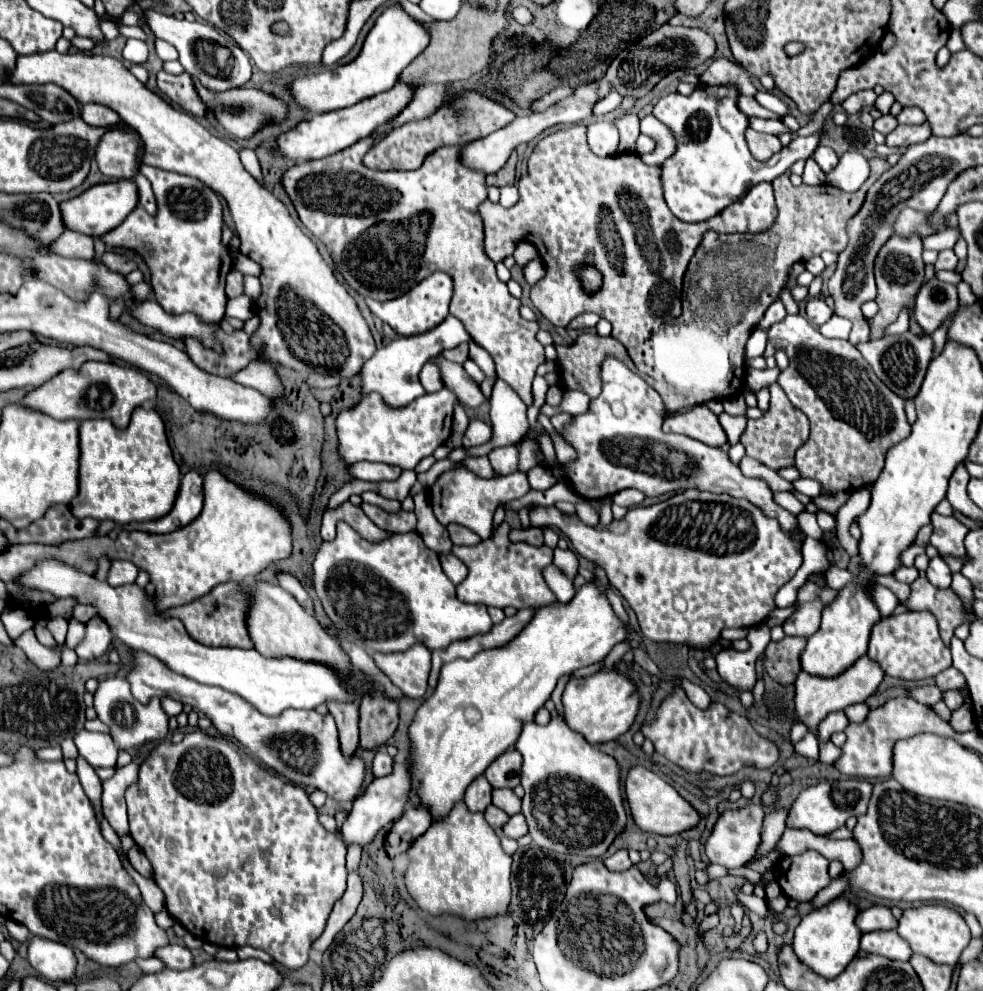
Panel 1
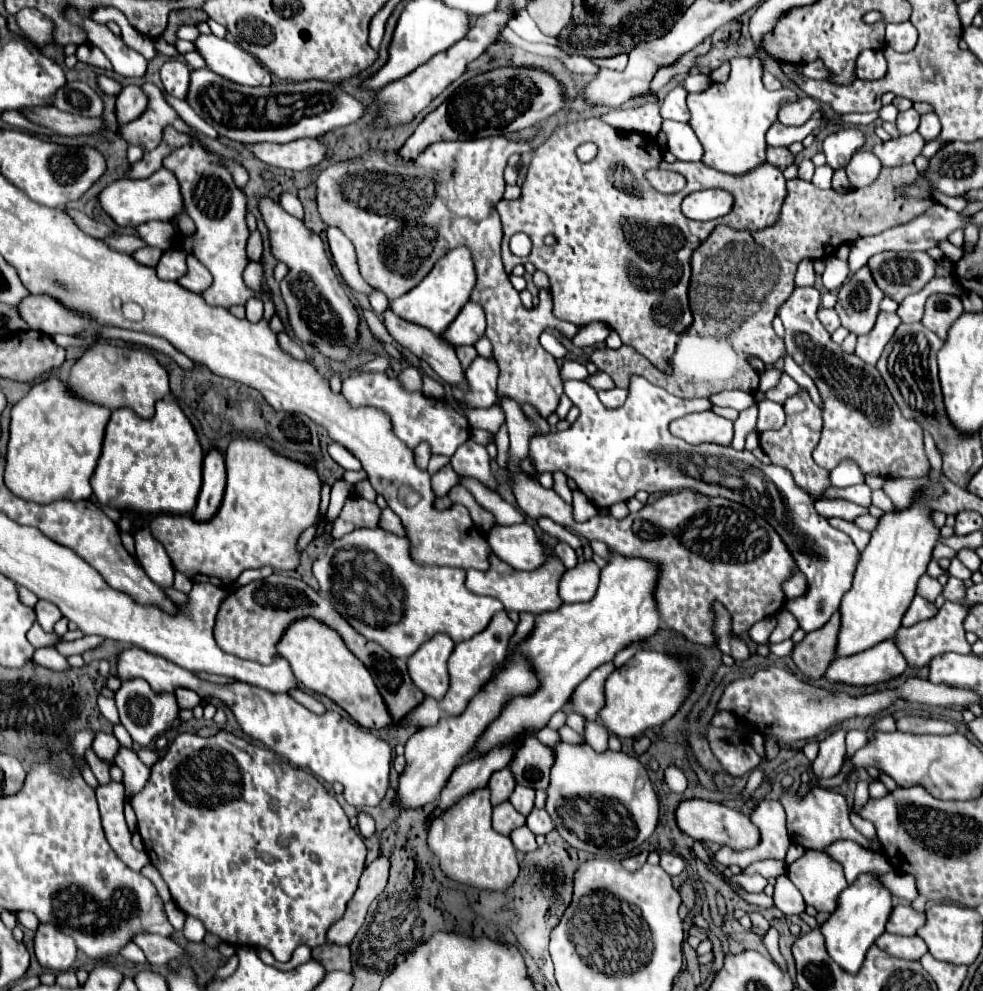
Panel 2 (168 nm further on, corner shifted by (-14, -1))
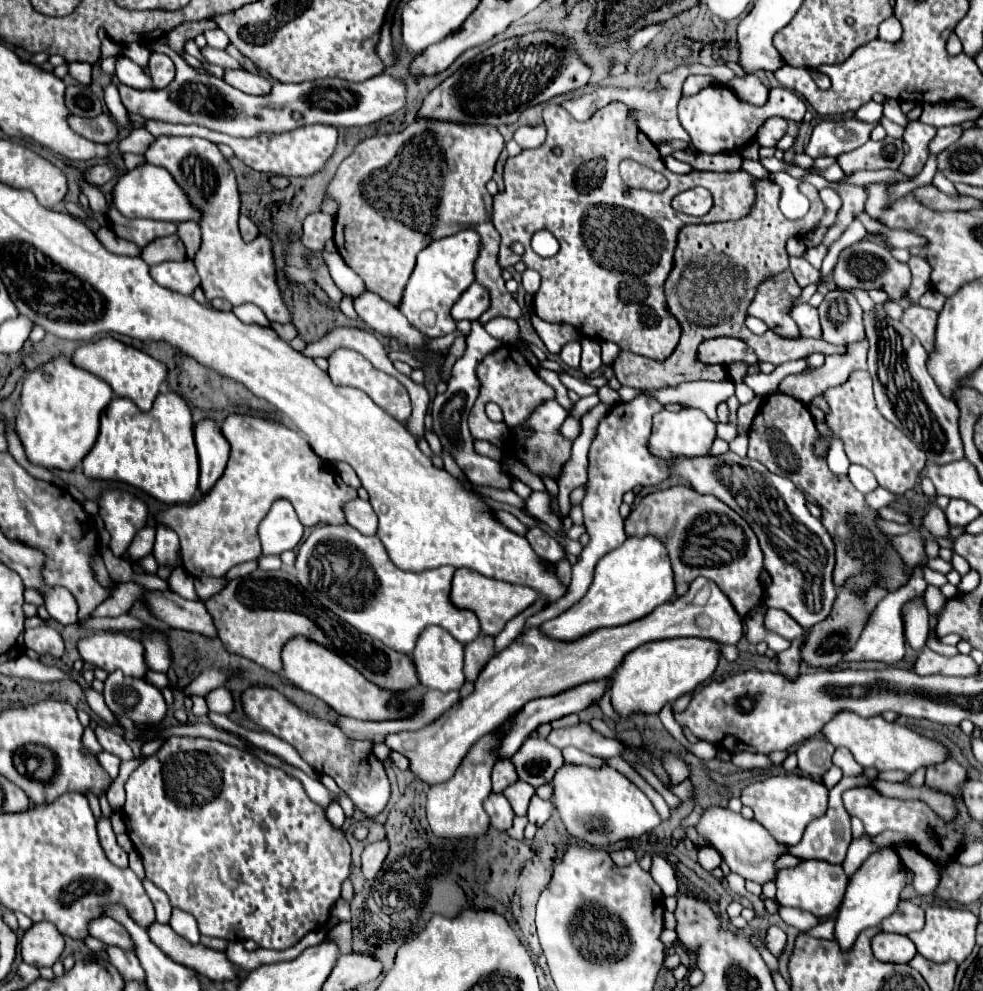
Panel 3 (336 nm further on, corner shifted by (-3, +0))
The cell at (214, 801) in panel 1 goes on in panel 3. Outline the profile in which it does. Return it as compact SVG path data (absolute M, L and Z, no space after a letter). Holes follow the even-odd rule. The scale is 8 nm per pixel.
M171 736L159 752L153 756L145 758L139 768L129 776L127 784L127 802L123 806L123 820L127 824L127 834L131 842L135 844L135 850L143 858L145 874L147 878L161 888L173 908L179 908L183 912L189 912L197 924L199 932L203 936L211 938L225 938L225 940L255 940L261 948L271 948L271 950L285 950L295 946L307 932L323 926L329 920L333 904L341 896L341 884L349 878L349 868L351 868L351 846L345 840L343 832L333 828L327 818L325 810L317 806L303 790L301 782L287 776L281 768L269 766L257 756L239 750L235 746L221 744L217 740L209 738L187 738L187 736Z

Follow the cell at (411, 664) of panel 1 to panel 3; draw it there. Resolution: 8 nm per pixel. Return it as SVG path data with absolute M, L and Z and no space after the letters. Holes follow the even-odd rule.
M427 628L419 636L419 644L411 654L419 672L419 682L427 688L451 692L465 684L463 644L443 632L443 628Z

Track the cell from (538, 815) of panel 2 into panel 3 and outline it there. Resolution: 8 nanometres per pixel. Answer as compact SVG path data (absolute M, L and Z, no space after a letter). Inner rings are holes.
M533 796L533 798L531 798L531 804L529 804L527 818L529 818L529 822L533 822L535 826L543 826L543 824L549 820L553 808L555 808L555 806L553 806L551 800L543 800L543 798L539 798L539 796Z

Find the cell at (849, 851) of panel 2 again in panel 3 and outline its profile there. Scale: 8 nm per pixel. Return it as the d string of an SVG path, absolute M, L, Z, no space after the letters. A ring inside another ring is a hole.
M845 776L837 786L833 786L829 790L829 808L825 812L825 816L813 820L805 834L803 834L803 840L797 844L797 846L789 846L789 852L795 854L795 856L801 856L803 860L805 858L817 858L817 860L827 860L831 864L841 864L845 860L845 854L847 854L847 848L851 844L851 816L847 814L845 806L843 806L843 800L841 800L841 794L853 786L865 786L870 785L876 778L866 778L865 776Z

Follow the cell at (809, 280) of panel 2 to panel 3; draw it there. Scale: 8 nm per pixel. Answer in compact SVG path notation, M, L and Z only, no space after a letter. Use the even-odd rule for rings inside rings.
M799 236L789 238L789 240L787 240L787 252L789 252L791 256L803 256L803 252L805 252L803 238L799 238Z

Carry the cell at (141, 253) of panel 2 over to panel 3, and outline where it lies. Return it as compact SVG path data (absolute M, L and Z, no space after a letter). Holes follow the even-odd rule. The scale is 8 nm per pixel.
M173 234L173 236L165 236L165 238L159 238L159 240L153 240L151 244L147 244L141 252L141 258L149 266L155 266L155 264L167 262L167 260L181 262L187 258L187 254L185 254L185 246L183 246L181 238L177 234Z

